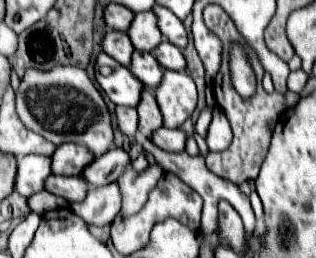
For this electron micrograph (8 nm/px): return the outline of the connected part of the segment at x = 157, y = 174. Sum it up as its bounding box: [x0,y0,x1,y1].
[119,163,163,215]

